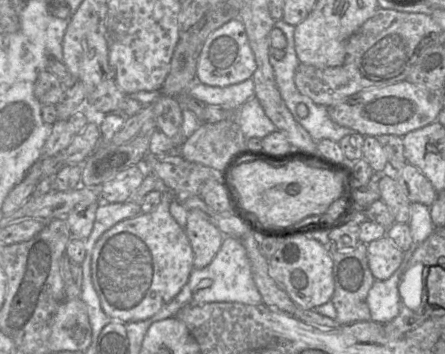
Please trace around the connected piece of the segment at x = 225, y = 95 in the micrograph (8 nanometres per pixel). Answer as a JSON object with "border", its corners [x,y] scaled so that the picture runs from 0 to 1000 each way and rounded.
{"border":[[[566,220],[503,246],[438,237],[425,266],[470,297],[488,297],[515,311],[535,311],[555,282],[573,271]]]}

